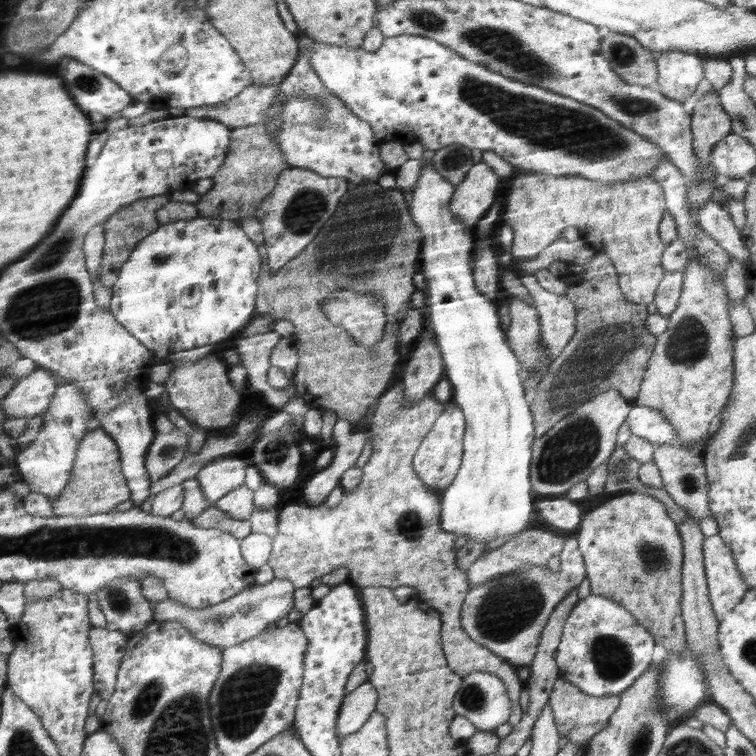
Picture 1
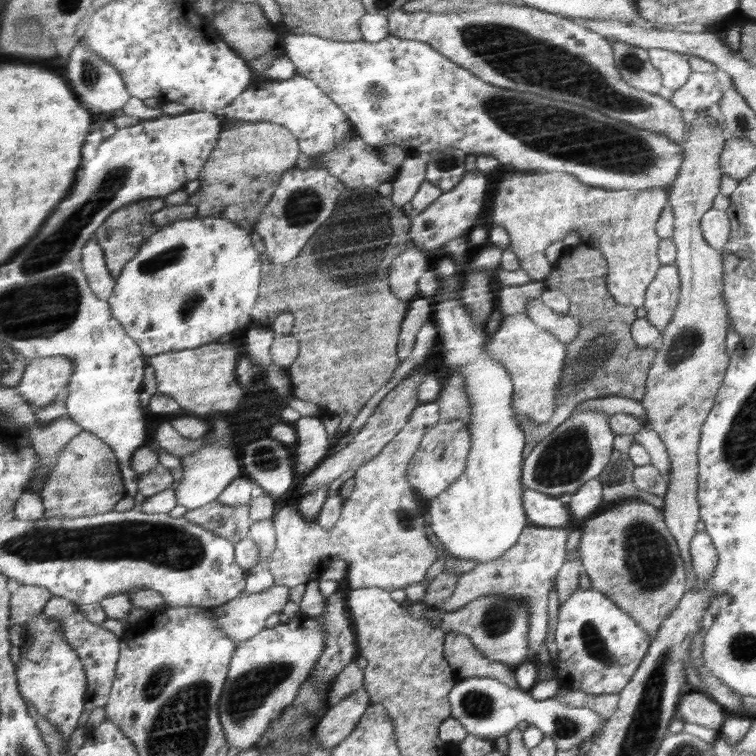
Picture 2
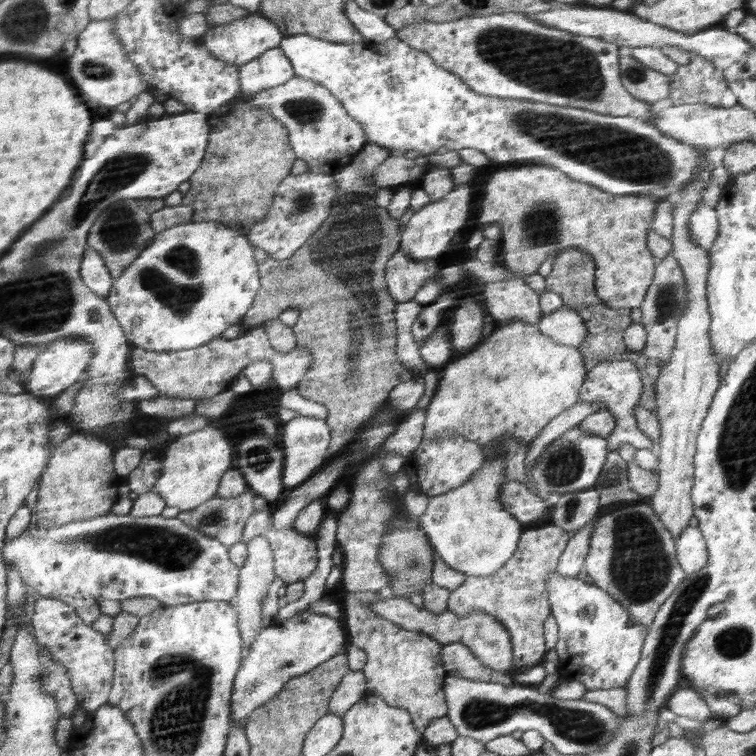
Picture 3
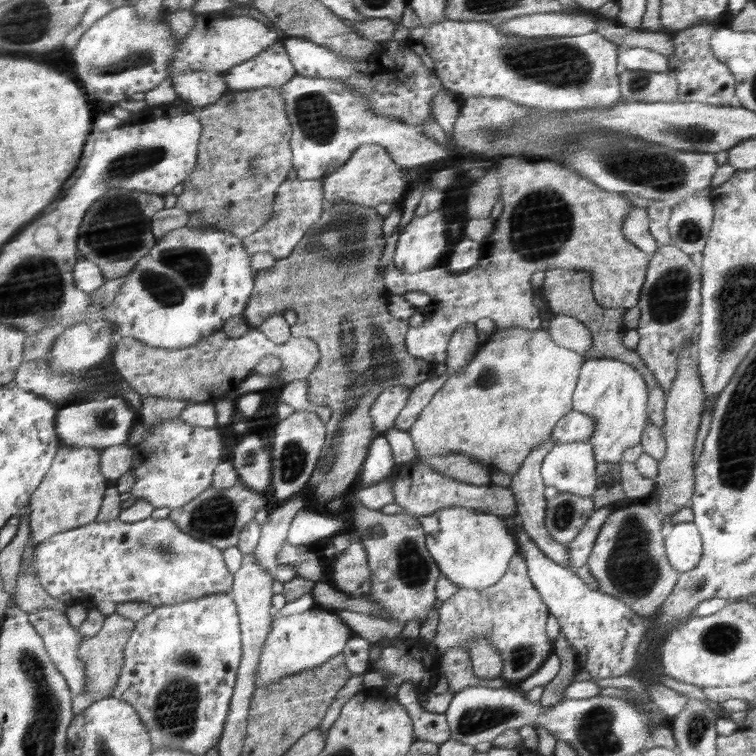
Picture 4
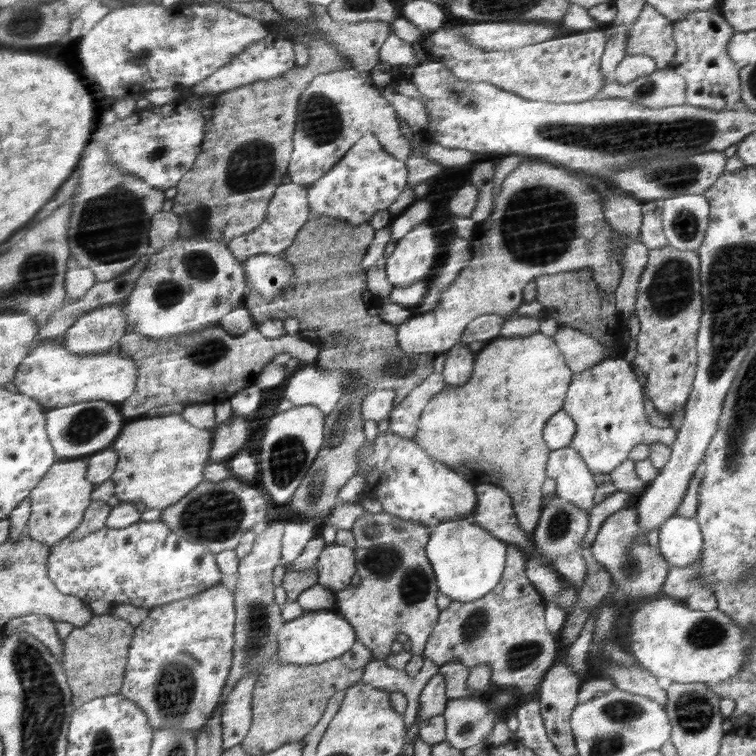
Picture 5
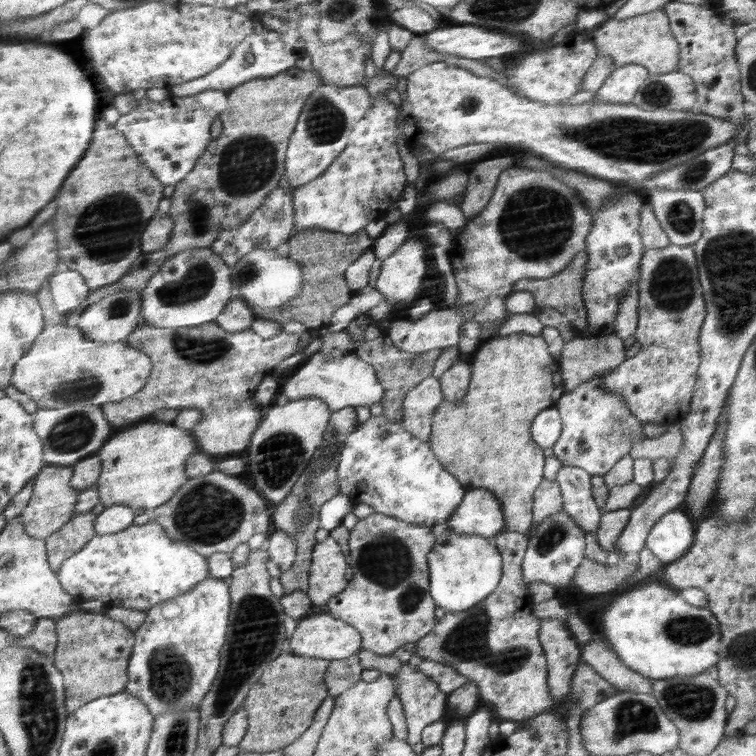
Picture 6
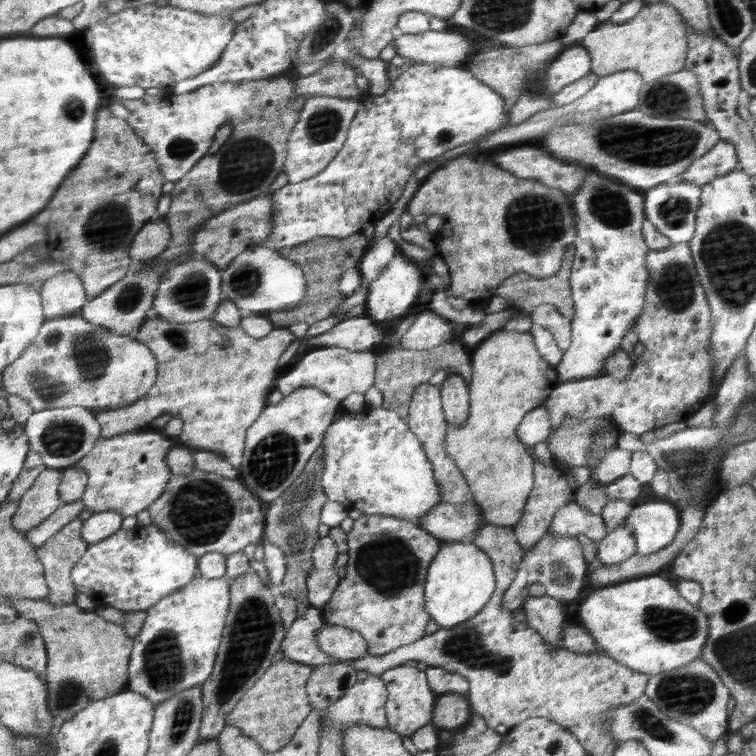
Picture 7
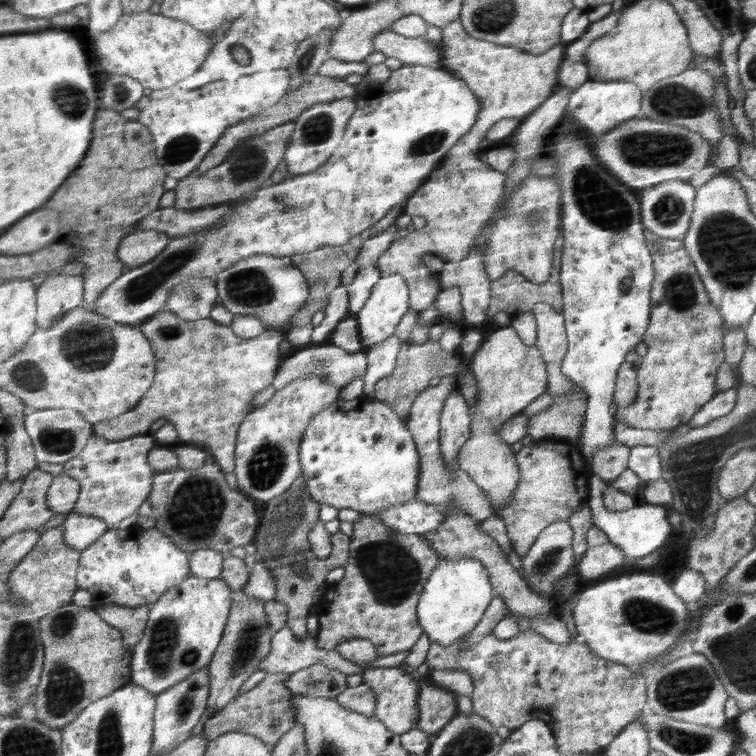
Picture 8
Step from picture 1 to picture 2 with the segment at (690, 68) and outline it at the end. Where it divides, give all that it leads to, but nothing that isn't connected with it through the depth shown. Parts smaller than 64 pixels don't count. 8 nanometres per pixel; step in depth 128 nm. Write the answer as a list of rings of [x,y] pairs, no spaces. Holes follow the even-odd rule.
[[[648,49],[650,63],[664,78],[664,91],[670,93],[677,91],[692,73],[686,55],[665,49]]]

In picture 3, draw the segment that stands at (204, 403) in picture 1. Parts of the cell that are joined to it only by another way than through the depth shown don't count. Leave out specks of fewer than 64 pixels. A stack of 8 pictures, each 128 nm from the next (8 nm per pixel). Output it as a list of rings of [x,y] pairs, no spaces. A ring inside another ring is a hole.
[[[262,326],[254,327],[237,339],[226,339],[224,336],[196,349],[184,349],[168,352],[156,352],[135,346],[131,356],[131,369],[136,376],[147,376],[161,394],[174,398],[214,398],[226,390],[241,388],[238,374],[253,362],[267,360],[272,363],[272,379],[280,389],[296,389],[302,377],[312,369],[313,352],[304,347],[294,347],[294,372],[286,372],[292,356],[278,351],[269,341],[268,332]]]

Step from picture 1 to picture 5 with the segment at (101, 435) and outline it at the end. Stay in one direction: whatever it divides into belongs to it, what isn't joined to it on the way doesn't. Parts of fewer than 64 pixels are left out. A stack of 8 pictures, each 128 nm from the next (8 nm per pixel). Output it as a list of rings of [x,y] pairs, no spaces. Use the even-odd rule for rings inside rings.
[[[87,456],[62,458],[57,462],[29,497],[33,504],[33,516],[28,523],[28,535],[31,538],[53,548],[80,528],[94,502],[94,492],[99,487],[90,481],[89,474],[90,461]]]

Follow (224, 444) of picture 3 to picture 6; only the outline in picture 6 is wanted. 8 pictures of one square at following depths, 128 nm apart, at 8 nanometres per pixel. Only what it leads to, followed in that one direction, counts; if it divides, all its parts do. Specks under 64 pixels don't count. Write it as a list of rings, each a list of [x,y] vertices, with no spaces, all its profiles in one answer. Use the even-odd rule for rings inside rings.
[[[157,420],[144,421],[136,426],[118,431],[98,452],[104,463],[104,474],[95,486],[100,490],[100,501],[105,507],[127,505],[134,509],[152,511],[164,506],[192,480],[188,475],[187,460],[202,452],[192,429],[182,428],[179,424]]]

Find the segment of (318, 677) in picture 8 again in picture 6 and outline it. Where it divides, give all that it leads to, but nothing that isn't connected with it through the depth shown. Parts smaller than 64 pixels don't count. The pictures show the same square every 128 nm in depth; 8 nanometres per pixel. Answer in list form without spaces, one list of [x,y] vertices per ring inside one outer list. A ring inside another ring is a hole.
[[[358,652],[342,660],[330,660],[323,680],[327,695],[337,698],[344,691],[352,688],[361,680],[362,669]]]

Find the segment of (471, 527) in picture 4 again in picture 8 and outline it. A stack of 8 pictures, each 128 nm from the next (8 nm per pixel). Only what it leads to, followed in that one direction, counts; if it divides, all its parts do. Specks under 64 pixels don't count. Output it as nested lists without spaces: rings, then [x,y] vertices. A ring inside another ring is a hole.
[[[471,556],[458,560],[444,559],[424,585],[416,610],[418,624],[431,643],[448,646],[477,628],[495,596],[488,567],[479,560]]]

